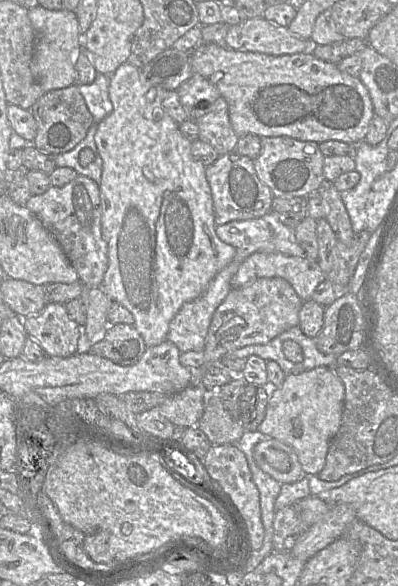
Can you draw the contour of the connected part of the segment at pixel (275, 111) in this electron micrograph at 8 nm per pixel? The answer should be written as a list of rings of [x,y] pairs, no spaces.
[[[201,42],[190,53],[190,59],[193,73],[212,82],[228,103],[230,124],[239,137],[246,134],[288,136],[306,142],[337,140],[357,146],[364,140],[375,114],[369,91],[360,78],[342,72],[337,64],[316,58],[311,48],[297,54],[267,55]]]

